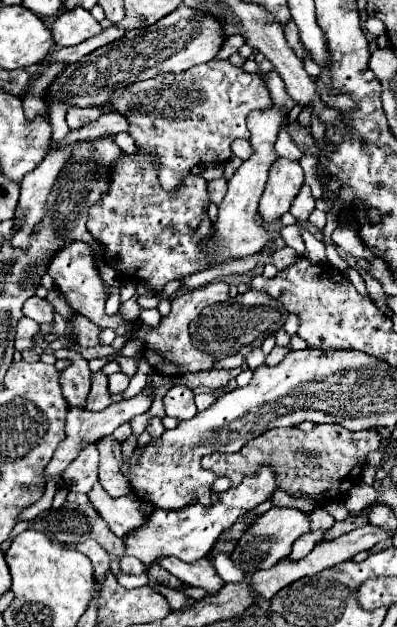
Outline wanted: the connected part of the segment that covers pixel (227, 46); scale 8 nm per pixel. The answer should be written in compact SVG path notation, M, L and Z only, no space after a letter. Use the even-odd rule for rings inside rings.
M239 35L225 37L225 41L223 41L219 53L215 55L215 59L229 59L229 55L233 55L233 53L243 45L243 43L245 43L245 41L243 41L243 37L239 37Z

